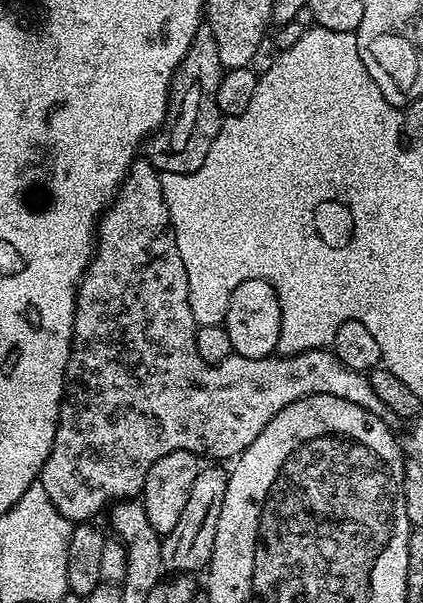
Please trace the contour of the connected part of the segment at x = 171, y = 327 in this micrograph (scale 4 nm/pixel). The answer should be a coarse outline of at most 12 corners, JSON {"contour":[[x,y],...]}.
{"contour":[[137,158],[76,289],[38,480],[73,525],[158,457],[235,460],[283,407],[393,418],[330,349],[198,357]]}

